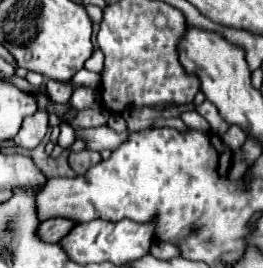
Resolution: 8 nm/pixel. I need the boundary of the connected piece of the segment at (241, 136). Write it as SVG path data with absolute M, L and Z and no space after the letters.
M231 126L231 135L227 135L225 144L232 150L238 149L246 141L247 135L240 129L240 127Z

